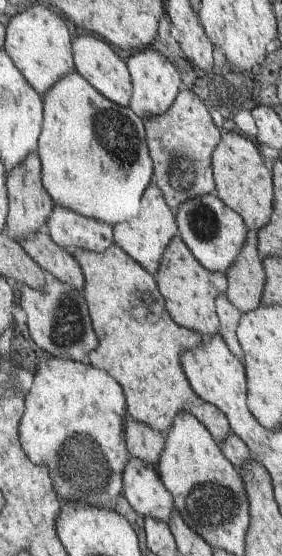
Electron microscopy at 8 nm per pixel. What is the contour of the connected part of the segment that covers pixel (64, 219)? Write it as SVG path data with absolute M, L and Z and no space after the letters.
M55 204L54 211L47 220L46 229L49 235L64 248L79 248L94 252L104 252L115 242L115 230L113 226L99 218L81 215L75 210Z

